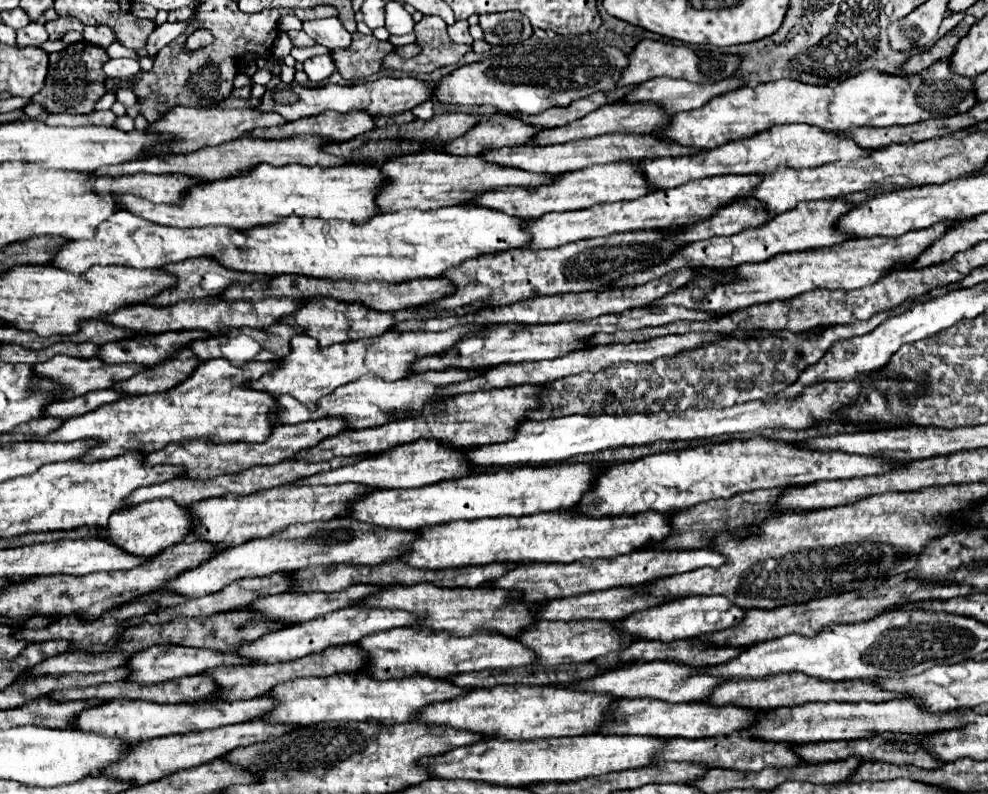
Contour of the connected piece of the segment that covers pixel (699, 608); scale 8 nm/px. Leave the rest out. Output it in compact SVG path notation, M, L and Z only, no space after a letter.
M686 596L686 598L672 600L668 604L662 604L658 608L650 608L650 612L638 612L638 616L630 616L630 620L622 620L616 624L638 638L672 642L672 640L690 640L710 632L726 630L738 624L744 618L744 614L746 610L732 604L726 596Z

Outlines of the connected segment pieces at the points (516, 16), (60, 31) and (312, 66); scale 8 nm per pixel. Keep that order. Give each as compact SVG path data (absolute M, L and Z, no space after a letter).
M500 12L482 14L480 26L484 30L484 40L490 46L518 44L532 36L532 26L520 12Z
M62 16L62 18L54 20L54 22L46 22L46 30L48 30L50 40L62 40L68 30L82 32L84 30L84 24L78 24L78 20L70 20L70 18L64 18Z
M330 54L314 56L314 58L310 58L310 60L304 62L304 72L308 74L310 82L314 82L314 84L324 82L334 70L336 70L336 66L334 66L334 60L332 60Z

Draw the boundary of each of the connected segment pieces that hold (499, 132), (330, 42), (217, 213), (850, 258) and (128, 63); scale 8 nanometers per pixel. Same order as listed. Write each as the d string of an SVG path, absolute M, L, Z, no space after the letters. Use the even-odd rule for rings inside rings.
M496 114L492 120L476 124L466 136L460 136L452 144L448 144L444 150L448 154L460 154L460 156L472 156L490 148L498 146L520 146L530 140L530 136L536 136L544 128L532 128L530 124L524 124L520 118Z
M338 18L304 22L304 30L316 44L322 44L330 50L348 48L352 42L352 36L346 32L346 28L342 28L342 22Z
M260 164L246 176L206 182L196 190L192 188L190 194L186 194L182 206L152 204L148 200L138 200L136 196L122 196L122 206L150 222L174 228L202 228L210 224L222 224L248 230L276 224L286 216L310 216L324 220L340 218L354 224L364 224L380 214L376 194L380 188L384 188L384 184L388 184L388 178L382 174L380 166L348 164L342 168L306 168L300 164Z
M944 220L934 228L926 228L926 232L910 232L906 236L888 238L888 236L872 236L872 238L852 238L842 244L834 244L830 248L812 248L802 252L788 252L782 256L774 256L766 262L744 264L742 268L726 270L728 274L738 274L740 280L730 284L718 284L716 280L698 278L686 288L678 288L678 292L670 292L658 300L656 306L684 306L692 310L712 310L712 312L734 312L740 308L748 308L754 304L766 304L774 300L788 300L808 290L826 288L826 290L856 290L864 286L876 284L888 272L896 270L898 264L912 264L920 252L930 248L938 236L942 238L948 228L952 228L952 220Z
M118 58L118 60L108 60L104 64L104 72L108 78L130 78L134 74L140 72L140 64L138 60L132 60L132 58Z

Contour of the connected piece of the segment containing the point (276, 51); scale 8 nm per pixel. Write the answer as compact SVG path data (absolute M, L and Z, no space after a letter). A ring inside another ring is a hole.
M280 31L273 43L272 54L277 58L283 59L290 54L292 48L293 44L291 44L291 40L287 33Z

